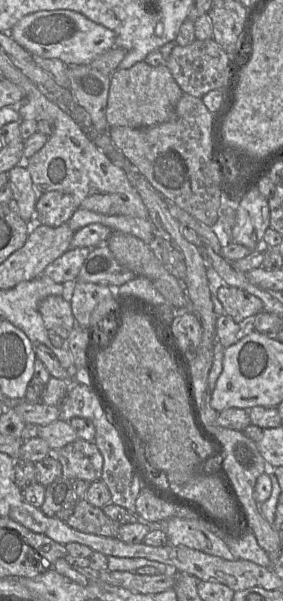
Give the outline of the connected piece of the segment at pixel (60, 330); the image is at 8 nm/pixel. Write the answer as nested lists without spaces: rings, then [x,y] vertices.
[[[62,296],[45,297],[38,306],[45,327],[67,340],[76,322],[70,302]]]

